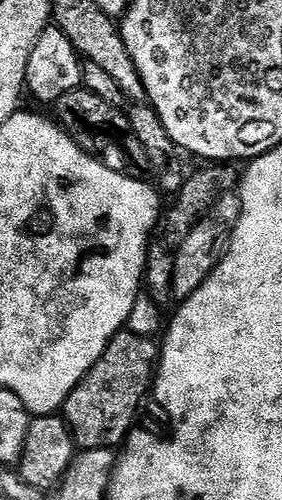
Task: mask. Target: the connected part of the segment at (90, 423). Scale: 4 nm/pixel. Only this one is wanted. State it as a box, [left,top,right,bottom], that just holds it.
[64,334,160,449]

